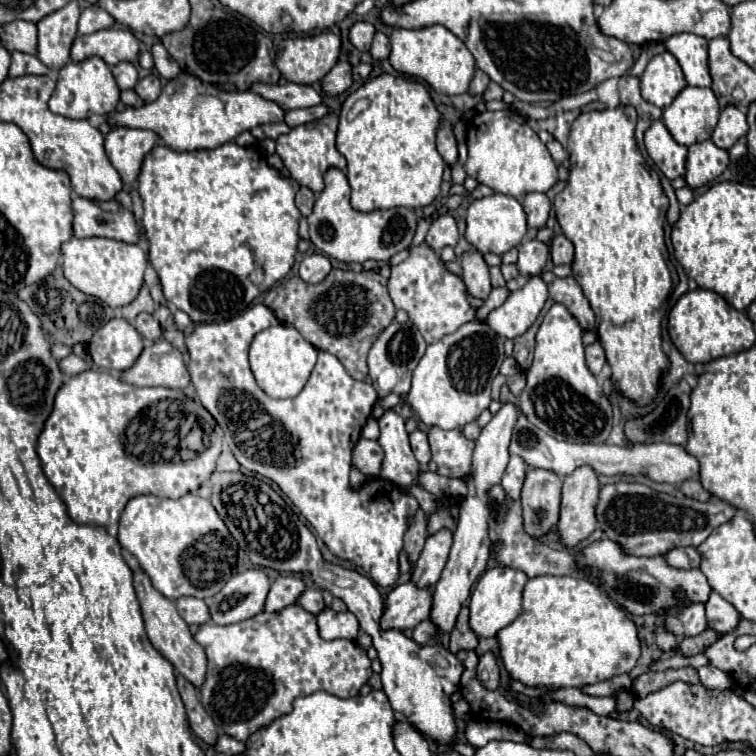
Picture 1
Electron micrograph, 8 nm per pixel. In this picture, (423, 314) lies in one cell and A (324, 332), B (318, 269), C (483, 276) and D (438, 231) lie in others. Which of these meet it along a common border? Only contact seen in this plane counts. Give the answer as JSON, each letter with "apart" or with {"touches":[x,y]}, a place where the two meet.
{"A":{"touches":[389,293]},"B":"apart","C":{"touches":[464,285]},"D":{"touches":[431,247]}}

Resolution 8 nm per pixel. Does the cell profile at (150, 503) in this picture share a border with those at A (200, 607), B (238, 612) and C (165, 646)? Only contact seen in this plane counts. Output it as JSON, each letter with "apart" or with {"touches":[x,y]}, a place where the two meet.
{"A":{"touches":[192,596]},"B":{"touches":[223,587]},"C":{"touches":[155,587]}}

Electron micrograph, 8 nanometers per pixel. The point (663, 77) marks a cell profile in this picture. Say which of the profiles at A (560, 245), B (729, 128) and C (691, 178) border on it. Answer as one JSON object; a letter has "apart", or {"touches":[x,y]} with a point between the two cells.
{"A":"apart","B":"apart","C":"apart"}

